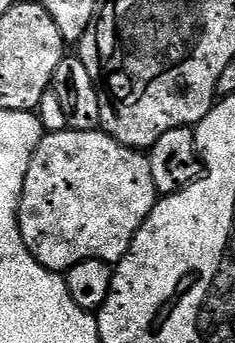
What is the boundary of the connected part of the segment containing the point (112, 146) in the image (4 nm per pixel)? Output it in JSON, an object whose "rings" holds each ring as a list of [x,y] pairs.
{"rings":[[[102,129],[56,130],[44,133],[33,152],[19,205],[19,227],[27,250],[47,270],[66,272],[81,260],[118,264],[127,255],[135,234],[151,215],[157,193],[148,155],[122,146]]]}

